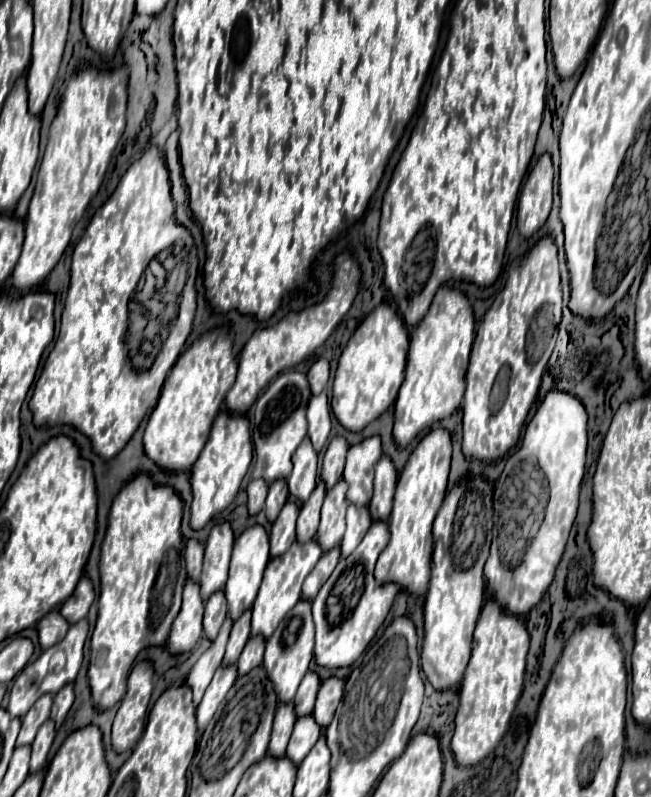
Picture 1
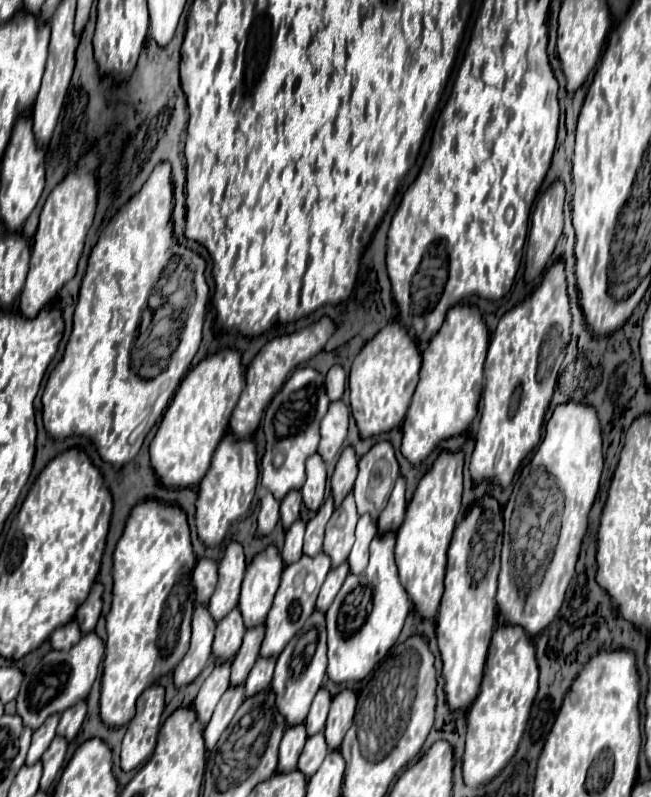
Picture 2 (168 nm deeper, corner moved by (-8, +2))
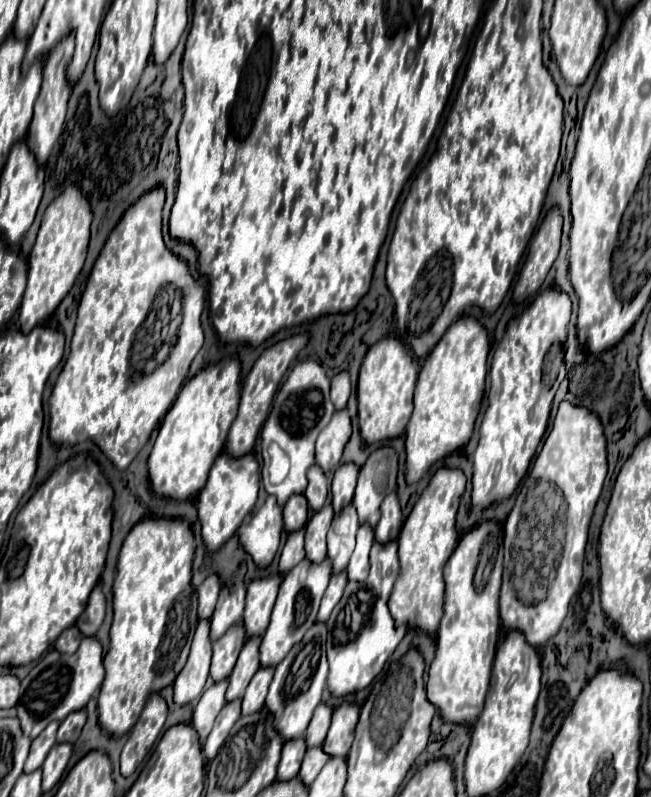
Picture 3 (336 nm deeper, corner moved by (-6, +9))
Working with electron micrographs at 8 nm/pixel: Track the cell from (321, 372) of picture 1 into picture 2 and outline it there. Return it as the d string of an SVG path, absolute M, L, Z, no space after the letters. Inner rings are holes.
M335 365L329 369L327 379L325 379L325 389L327 389L327 395L331 401L339 401L343 397L345 381L347 381L347 375L341 365Z

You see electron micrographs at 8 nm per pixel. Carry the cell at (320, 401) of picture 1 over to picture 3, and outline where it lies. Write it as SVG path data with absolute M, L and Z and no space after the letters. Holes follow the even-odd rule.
M343 408L333 414L331 422L317 438L317 446L315 446L317 448L317 464L321 466L321 470L325 474L331 474L339 466L343 446L347 444L349 436L351 436L351 418L349 418L347 410Z

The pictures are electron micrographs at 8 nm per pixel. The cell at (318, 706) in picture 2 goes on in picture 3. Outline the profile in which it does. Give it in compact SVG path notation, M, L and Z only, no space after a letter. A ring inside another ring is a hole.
M321 702L315 712L313 712L313 718L307 726L307 732L305 732L305 740L307 740L307 746L321 746L325 736L327 736L327 730L329 730L329 724L331 724L331 708Z

